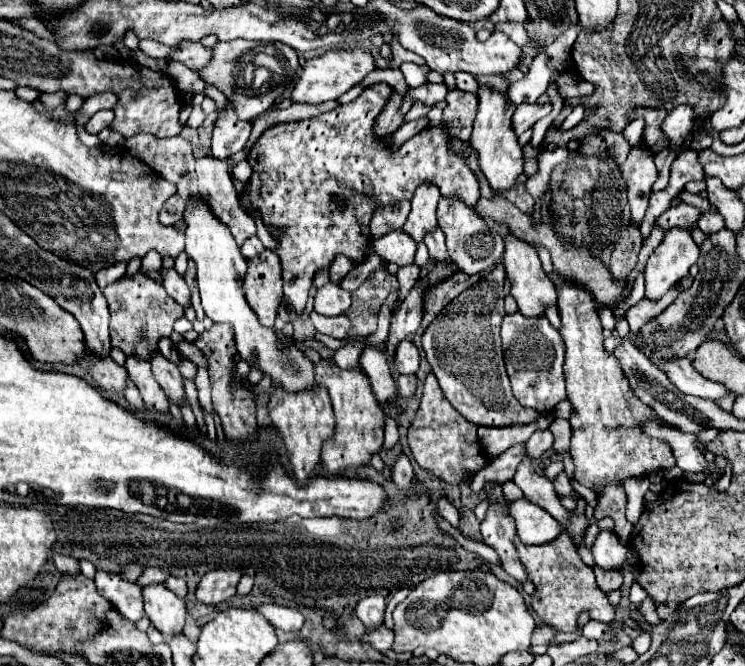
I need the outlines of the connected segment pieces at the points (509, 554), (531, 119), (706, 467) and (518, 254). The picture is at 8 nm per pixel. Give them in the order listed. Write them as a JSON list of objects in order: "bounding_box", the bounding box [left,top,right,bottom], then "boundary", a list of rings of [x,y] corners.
[{"bounding_box":[482,501,528,581],"boundary":[[[504,501],[490,503],[486,517],[482,521],[482,539],[486,545],[496,549],[496,553],[502,559],[502,567],[510,577],[514,577],[516,581],[526,581],[528,575],[518,559],[514,537],[516,537],[516,525],[512,521],[512,515],[508,513],[508,505]]]},{"bounding_box":[512,103,552,135],"boundary":[[[520,103],[516,107],[514,119],[512,119],[512,127],[516,131],[516,135],[522,135],[526,129],[530,129],[538,119],[542,119],[544,115],[548,115],[552,111],[552,103]]]},{"bounding_box":[644,421,724,481],"boundary":[[[648,421],[644,425],[646,433],[652,435],[652,437],[660,437],[664,439],[666,443],[670,443],[672,451],[674,451],[674,457],[676,457],[676,465],[692,475],[692,473],[708,473],[708,477],[712,481],[718,481],[724,473],[722,469],[718,469],[718,465],[714,461],[706,461],[702,451],[696,447],[694,443],[694,435],[688,435],[688,433],[682,433],[682,431],[676,431],[668,425],[660,425],[656,421]]]},{"bounding_box":[504,235,558,317],"boundary":[[[506,235],[506,249],[504,249],[504,267],[508,273],[508,279],[512,283],[512,295],[518,303],[518,309],[524,317],[540,317],[544,315],[548,305],[556,305],[558,297],[556,297],[556,285],[548,279],[548,275],[542,271],[538,253],[532,245],[528,245],[526,241],[514,237],[514,235]]]}]

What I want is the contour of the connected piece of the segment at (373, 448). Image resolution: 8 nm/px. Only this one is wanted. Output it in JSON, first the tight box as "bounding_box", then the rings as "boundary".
{"bounding_box":[316,359,384,473],"boundary":[[[320,359],[316,363],[316,381],[328,389],[336,417],[334,435],[322,445],[322,463],[330,473],[338,473],[352,463],[368,463],[370,457],[382,449],[384,411],[372,393],[366,373],[362,373],[360,367],[340,369],[332,359]]]}

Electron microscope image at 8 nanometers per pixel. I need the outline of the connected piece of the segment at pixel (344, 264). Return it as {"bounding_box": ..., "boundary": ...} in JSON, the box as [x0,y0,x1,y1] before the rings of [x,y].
{"bounding_box":[330,255,358,283],"boundary":[[[336,255],[332,265],[330,265],[330,277],[332,277],[332,283],[338,283],[348,271],[352,271],[358,263],[346,255]]]}

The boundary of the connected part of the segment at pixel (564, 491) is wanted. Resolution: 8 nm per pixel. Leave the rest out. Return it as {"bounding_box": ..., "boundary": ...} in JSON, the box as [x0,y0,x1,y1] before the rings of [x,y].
{"bounding_box":[552,471,574,497],"boundary":[[[564,471],[558,473],[558,475],[552,479],[552,483],[554,483],[554,489],[556,489],[558,495],[566,495],[566,497],[570,497],[570,495],[574,493],[574,491],[572,491],[572,485],[570,485],[570,481],[568,481],[568,477],[566,477]]]}

